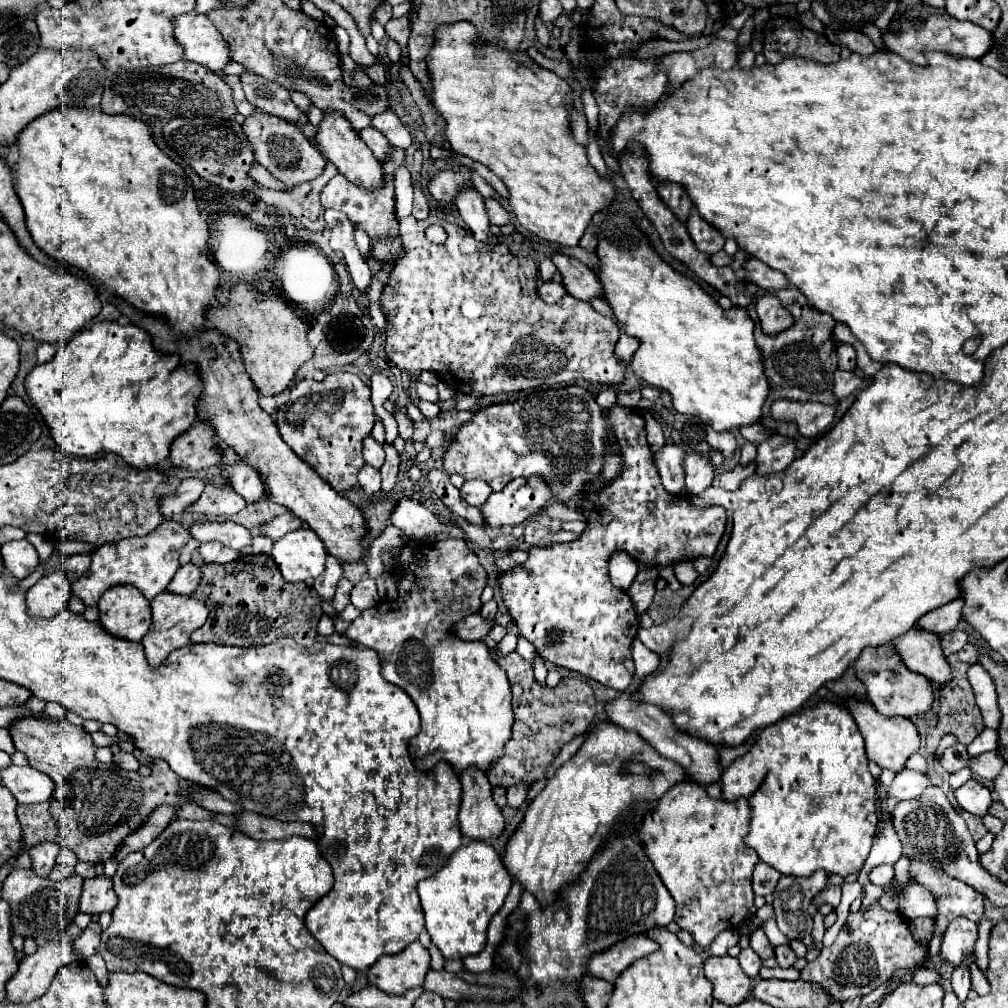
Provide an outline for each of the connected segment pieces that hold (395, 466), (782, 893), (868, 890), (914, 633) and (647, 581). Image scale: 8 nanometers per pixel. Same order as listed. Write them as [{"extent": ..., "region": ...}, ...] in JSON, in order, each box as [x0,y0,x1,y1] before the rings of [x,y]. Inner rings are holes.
[{"extent":[381,444,399,494],"region":[[[385,444],[385,464],[381,468],[381,492],[389,494],[395,484],[397,484],[397,476],[399,476],[399,454],[395,452],[395,448],[391,444]]]},{"extent":[773,872,829,940],"region":[[[815,872],[809,878],[781,876],[779,884],[773,892],[773,908],[779,930],[787,936],[787,940],[803,940],[803,936],[811,934],[813,918],[807,912],[813,896],[821,892],[829,882],[827,872]]]},{"extent":[857,786,901,910],"region":[[[877,786],[877,814],[879,814],[879,826],[877,826],[877,834],[873,840],[873,848],[857,876],[857,882],[864,886],[866,896],[863,899],[861,909],[865,910],[871,901],[879,899],[884,893],[880,886],[871,886],[869,882],[869,874],[875,866],[879,864],[895,864],[901,858],[901,842],[893,830],[893,824],[889,820],[889,814],[883,808],[883,800],[885,800],[885,790],[881,786]]]},{"extent":[893,628,951,684],"region":[[[911,628],[911,632],[905,632],[893,642],[893,648],[909,670],[927,676],[935,684],[951,680],[951,668],[941,652],[939,638],[933,632]]]},{"extent":[627,566,659,614],"region":[[[653,566],[641,568],[639,574],[637,574],[637,578],[635,578],[635,582],[627,590],[627,594],[631,596],[631,600],[635,604],[637,614],[643,614],[649,608],[649,604],[653,600],[653,594],[655,594],[655,582],[657,582],[657,578],[659,578],[657,568],[653,568]]]}]

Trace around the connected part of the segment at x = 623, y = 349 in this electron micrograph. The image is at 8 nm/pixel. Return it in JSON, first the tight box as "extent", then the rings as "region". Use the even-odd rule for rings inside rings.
{"extent":[615,334,639,362],"region":[[[623,334],[615,346],[615,354],[623,360],[623,362],[631,362],[631,356],[635,354],[635,350],[639,348],[639,340],[631,338],[627,334]]]}

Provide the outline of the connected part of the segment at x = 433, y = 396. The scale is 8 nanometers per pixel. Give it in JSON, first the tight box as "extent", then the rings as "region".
{"extent":[417,382,437,402],"region":[[[417,382],[417,398],[419,400],[427,400],[427,402],[435,402],[437,400],[437,388],[435,386],[427,386],[423,382]]]}

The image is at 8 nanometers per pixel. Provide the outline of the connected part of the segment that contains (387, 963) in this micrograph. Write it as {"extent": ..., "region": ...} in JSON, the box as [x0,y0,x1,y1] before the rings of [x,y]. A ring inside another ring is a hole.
{"extent":[367,944,429,996],"region":[[[409,944],[395,956],[381,956],[367,972],[369,986],[389,996],[401,996],[405,990],[421,986],[429,972],[429,952],[419,944]]]}

